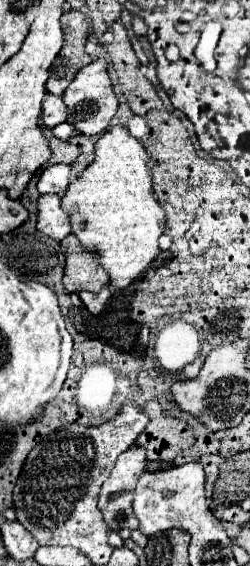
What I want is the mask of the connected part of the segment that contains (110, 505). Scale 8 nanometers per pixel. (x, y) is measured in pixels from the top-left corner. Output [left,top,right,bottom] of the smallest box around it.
[98,444,146,532]

